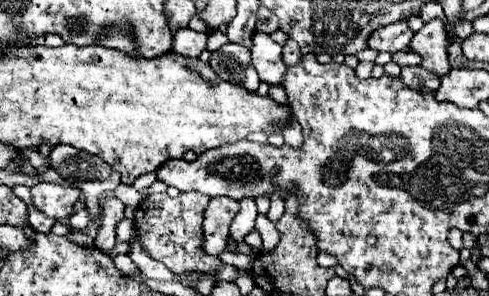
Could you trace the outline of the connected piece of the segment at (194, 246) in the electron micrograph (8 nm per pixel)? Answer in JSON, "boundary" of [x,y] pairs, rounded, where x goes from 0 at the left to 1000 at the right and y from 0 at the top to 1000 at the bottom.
{"boundary":[[[315,652],[294,672],[278,706],[278,787],[299,855],[360,929],[438,922],[450,902],[450,875],[413,848],[413,713],[425,679],[429,672],[413,652],[368,652],[364,666]]]}

